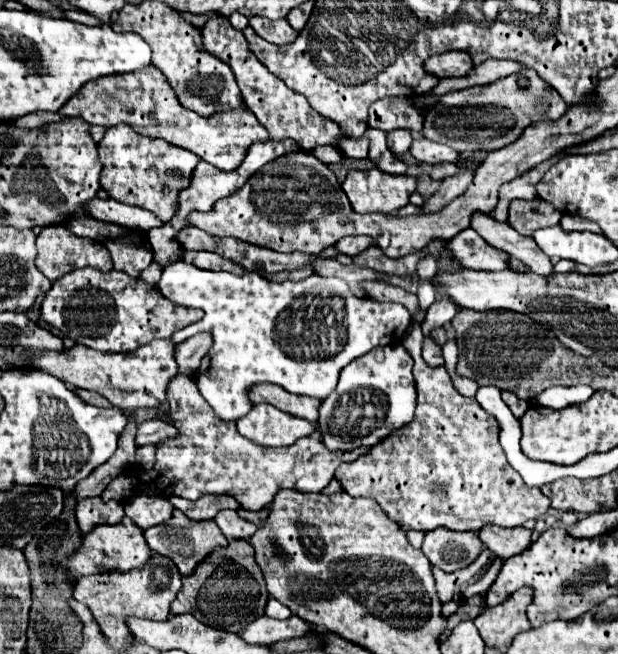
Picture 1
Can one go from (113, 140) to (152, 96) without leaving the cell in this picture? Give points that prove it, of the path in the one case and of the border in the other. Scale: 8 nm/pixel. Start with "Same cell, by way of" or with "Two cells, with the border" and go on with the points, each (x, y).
Two cells, with the border (107, 128), (127, 123), (138, 133), (148, 137), (162, 138), (169, 144), (191, 151), (201, 160)

